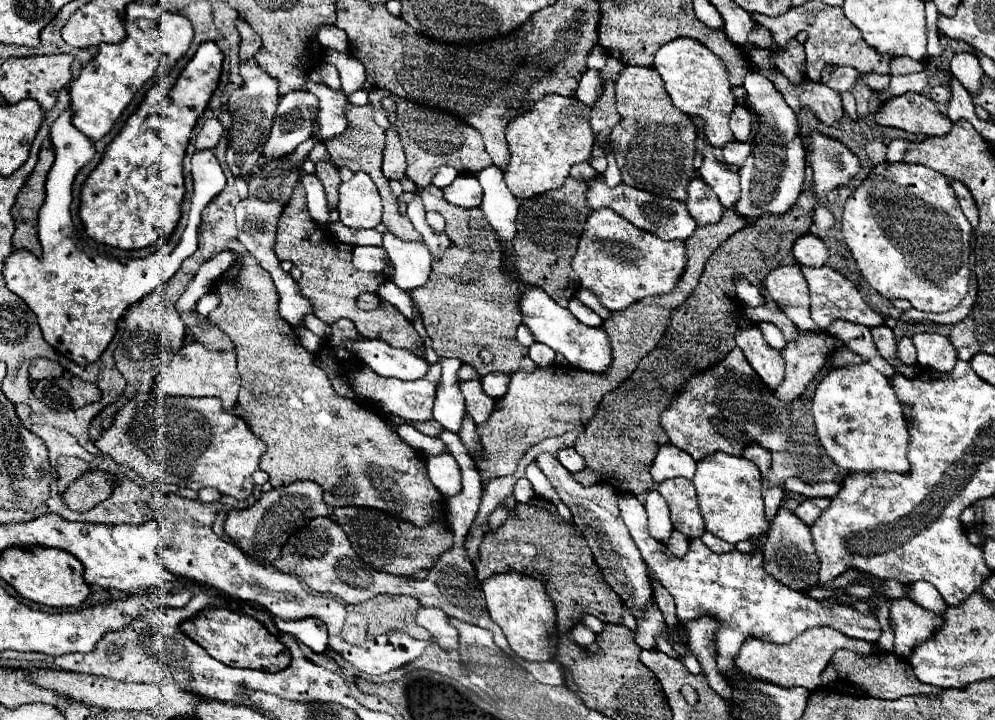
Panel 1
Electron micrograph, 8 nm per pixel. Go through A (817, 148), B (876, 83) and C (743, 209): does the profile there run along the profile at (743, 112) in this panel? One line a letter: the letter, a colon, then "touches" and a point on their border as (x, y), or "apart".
A: apart
B: apart
C: touches (748, 106)

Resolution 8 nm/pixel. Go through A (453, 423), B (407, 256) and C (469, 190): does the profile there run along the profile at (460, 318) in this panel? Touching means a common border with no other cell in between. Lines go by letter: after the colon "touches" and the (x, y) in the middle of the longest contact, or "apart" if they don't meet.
A: touches (454, 358)
B: touches (427, 279)
C: touches (456, 205)

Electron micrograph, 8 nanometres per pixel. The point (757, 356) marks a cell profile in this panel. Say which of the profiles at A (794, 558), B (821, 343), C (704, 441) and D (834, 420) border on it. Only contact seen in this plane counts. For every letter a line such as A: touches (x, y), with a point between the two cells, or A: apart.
A: apart
B: touches (784, 371)
C: touches (754, 370)
D: apart

